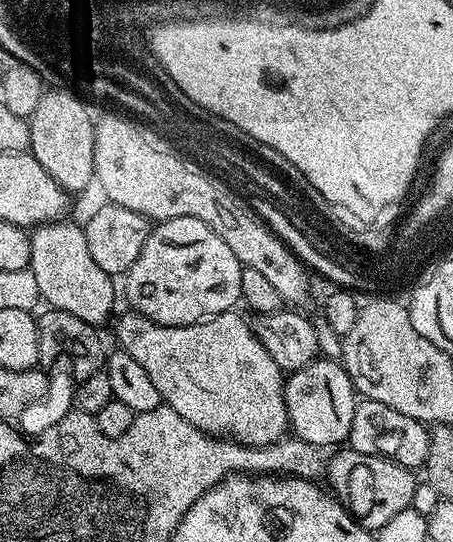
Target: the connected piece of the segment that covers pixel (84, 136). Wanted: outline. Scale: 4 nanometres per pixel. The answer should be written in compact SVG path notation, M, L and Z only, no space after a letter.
M50 88L40 96L36 112L28 119L30 123L29 153L67 191L82 190L95 181L94 176L94 123L86 106L66 88Z

